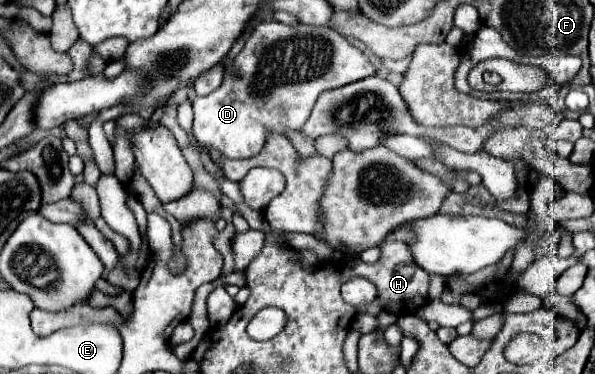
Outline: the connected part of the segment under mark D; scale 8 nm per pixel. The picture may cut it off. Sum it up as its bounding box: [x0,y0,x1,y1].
[193,19,375,159]

